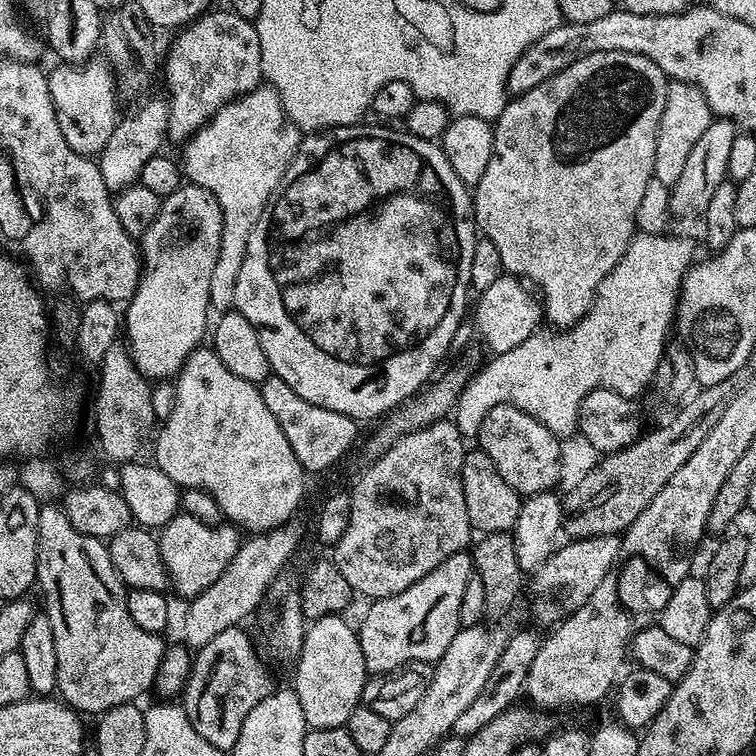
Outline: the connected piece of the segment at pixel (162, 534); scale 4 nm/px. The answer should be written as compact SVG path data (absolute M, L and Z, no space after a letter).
M177 514L165 528L159 529L160 553L168 570L168 579L173 589L191 598L198 595L206 586L218 582L222 570L230 566L234 554L238 554L242 536L231 523L207 524L193 516Z

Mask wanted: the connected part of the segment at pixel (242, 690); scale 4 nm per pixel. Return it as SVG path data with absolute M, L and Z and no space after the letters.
M240 626L222 630L218 638L210 638L210 642L195 653L192 673L182 693L190 726L194 726L194 730L215 748L232 749L234 742L238 742L238 734L242 734L246 714L250 714L250 710L254 710L254 706L258 706L258 702L262 702L274 688L253 637L251 640L244 630Z

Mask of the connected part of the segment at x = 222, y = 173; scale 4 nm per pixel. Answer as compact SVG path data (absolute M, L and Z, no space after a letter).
M261 86L222 106L222 110L213 114L183 145L183 179L187 183L210 190L210 194L218 198L218 206L222 210L221 248L218 250L218 258L210 279L209 302L213 313L223 314L233 307L234 286L238 286L238 273L242 271L242 258L246 258L246 246L250 246L250 234L254 234L254 226L258 226L262 210L266 210L266 206L276 195L276 188L291 166L296 151L300 148L301 139L301 129L297 128L296 123L286 114L276 89Z

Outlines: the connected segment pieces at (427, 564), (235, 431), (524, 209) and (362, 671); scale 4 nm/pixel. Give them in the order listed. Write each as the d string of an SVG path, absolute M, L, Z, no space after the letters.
M445 418L394 442L390 450L375 457L372 465L357 478L356 492L350 502L350 526L346 526L346 534L338 538L330 552L330 559L342 570L353 593L360 595L361 592L369 601L402 594L402 590L414 586L418 578L426 578L430 570L446 562L450 554L469 547L474 529L470 514L466 514L466 494L462 494L465 451L466 440L460 436L458 426Z
M199 346L189 354L174 383L174 410L170 418L159 425L154 436L156 467L161 468L166 478L179 484L181 489L206 490L214 502L222 506L225 521L241 529L249 528L249 533L271 532L273 528L287 525L287 520L295 514L304 496L306 473L298 458L294 458L294 450L290 450L290 442L286 442L282 426L278 426L266 402L262 402L259 387L246 382L246 378L238 378L238 374L233 374L231 370L226 370L222 358L218 358L218 354L208 346Z
M595 52L589 56L578 58L578 62L566 66L566 70L562 70L552 80L542 82L542 86L536 86L522 96L509 99L505 103L502 114L500 114L499 118L494 122L494 154L491 155L490 163L486 166L486 171L482 174L482 178L480 178L479 182L474 186L472 194L473 216L476 218L477 229L483 234L483 237L492 241L494 246L498 246L498 254L502 254L505 273L511 274L521 281L527 282L529 285L537 284L537 286L540 287L540 292L544 295L544 300L542 298L542 312L546 317L547 323L549 320L549 322L553 324L553 329L567 330L587 314L588 308L592 305L593 298L596 297L596 287L600 285L602 278L606 278L606 274L610 274L610 270L614 270L614 266L620 261L622 254L627 250L628 243L632 240L633 236L637 235L636 215L638 214L638 206L641 205L642 194L646 191L646 184L653 178L654 146L656 145L656 135L658 134L658 122L662 118L662 109L666 107L666 90L668 89L669 83L669 77L665 76L664 71L658 66L654 66L654 62L650 62L650 58L639 56L638 54L630 54L629 52Z
M343 615L327 616L311 621L304 629L304 641L300 657L294 661L296 668L296 692L294 699L302 702L302 714L306 714L309 729L343 728L347 725L350 714L361 707L362 690L370 675L366 662L362 658L362 646L355 627L344 621Z

